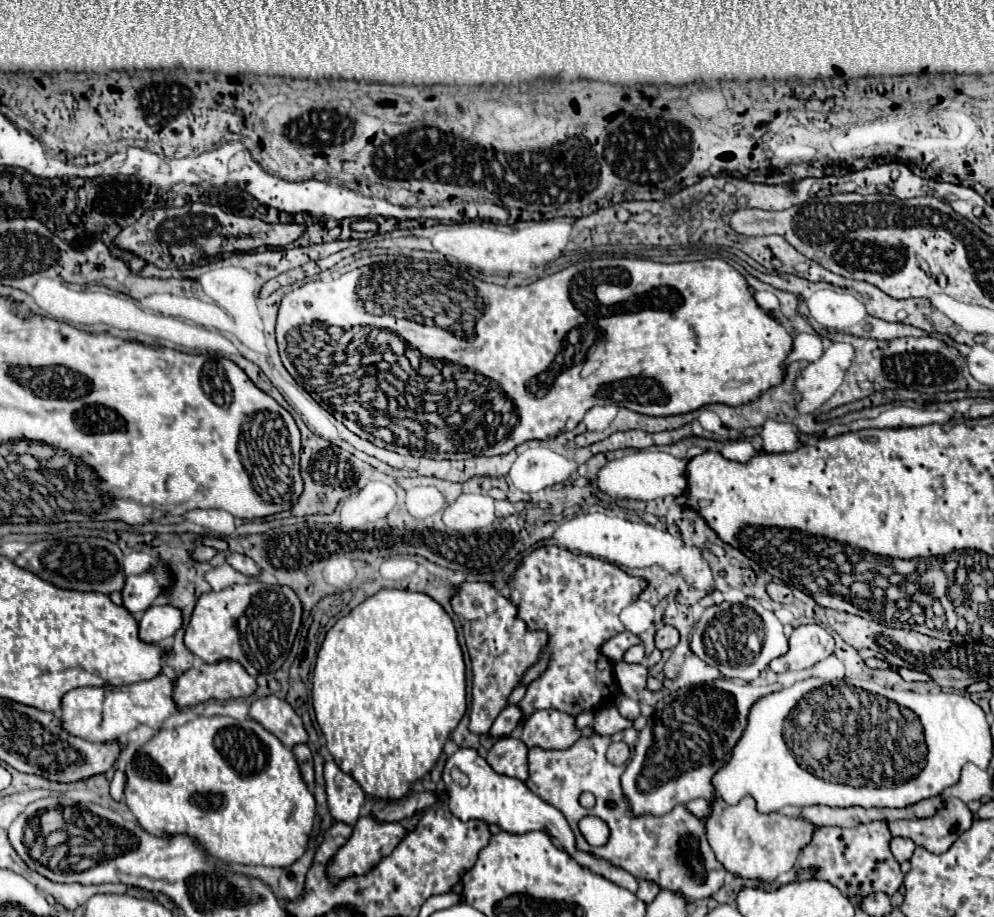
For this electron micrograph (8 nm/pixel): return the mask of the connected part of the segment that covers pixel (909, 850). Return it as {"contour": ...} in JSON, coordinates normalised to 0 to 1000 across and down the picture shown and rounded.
{"contour":[[[898,914],[896,916],[896,929],[902,940],[914,938],[919,933],[919,927],[921,927],[921,920],[914,914]]]}

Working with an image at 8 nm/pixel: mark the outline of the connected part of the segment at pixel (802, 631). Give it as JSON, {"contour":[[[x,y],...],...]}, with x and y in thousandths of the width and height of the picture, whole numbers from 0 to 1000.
{"contour":[[[822,680],[804,683],[798,687],[794,696],[794,711],[790,715],[776,720],[776,731],[790,733],[790,731],[814,728],[820,722],[838,713],[838,707],[840,707],[840,698],[830,685]]]}

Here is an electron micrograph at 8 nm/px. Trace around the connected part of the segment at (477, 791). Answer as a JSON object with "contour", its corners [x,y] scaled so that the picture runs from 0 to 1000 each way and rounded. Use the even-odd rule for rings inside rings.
{"contour":[[[462,816],[454,827],[450,827],[450,833],[446,840],[446,853],[448,853],[448,862],[452,866],[450,877],[460,892],[464,892],[464,894],[486,894],[490,899],[500,899],[508,907],[514,907],[514,909],[528,909],[534,905],[544,905],[554,914],[554,918],[562,927],[570,929],[582,944],[593,947],[595,951],[599,951],[603,955],[609,955],[611,960],[615,960],[617,964],[621,964],[633,973],[641,971],[641,957],[639,955],[635,955],[627,947],[613,942],[611,938],[607,938],[599,931],[593,931],[593,929],[578,925],[578,909],[574,907],[568,890],[560,881],[556,881],[554,877],[550,877],[542,868],[538,868],[528,857],[528,853],[500,844],[490,833],[490,829],[480,822],[480,818]]]}

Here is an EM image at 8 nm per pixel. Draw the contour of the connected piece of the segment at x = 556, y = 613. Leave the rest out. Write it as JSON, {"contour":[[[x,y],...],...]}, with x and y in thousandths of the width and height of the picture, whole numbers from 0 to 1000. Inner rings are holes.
{"contour":[[[544,595],[520,615],[510,639],[514,641],[512,654],[520,661],[520,672],[530,680],[530,687],[548,687],[552,691],[552,698],[546,704],[546,713],[552,715],[552,726],[530,748],[526,763],[520,768],[526,776],[526,785],[530,785],[538,774],[546,772],[558,772],[580,781],[585,776],[603,774],[607,763],[619,763],[623,759],[623,750],[617,739],[617,724],[605,713],[605,704],[629,687],[627,678],[623,676],[623,667],[651,641],[651,635],[643,628],[633,628],[615,613],[597,606],[582,606],[562,595]]]}

